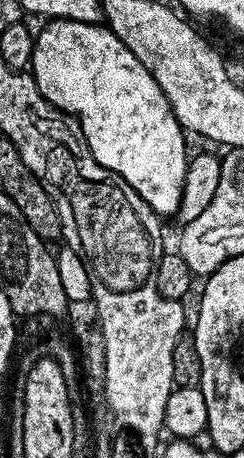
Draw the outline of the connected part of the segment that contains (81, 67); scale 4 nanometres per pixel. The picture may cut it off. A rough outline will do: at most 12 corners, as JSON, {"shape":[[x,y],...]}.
{"shape":[[51,19],[40,94],[159,217],[186,184],[187,133],[101,23]]}

